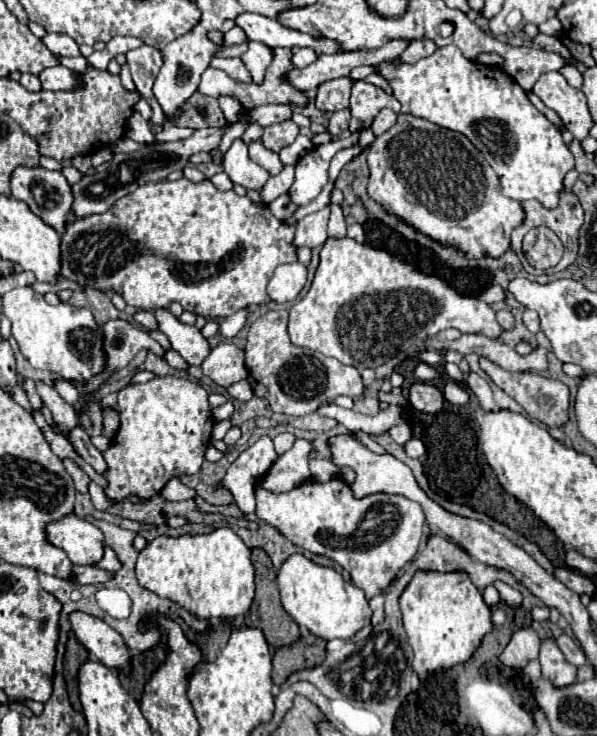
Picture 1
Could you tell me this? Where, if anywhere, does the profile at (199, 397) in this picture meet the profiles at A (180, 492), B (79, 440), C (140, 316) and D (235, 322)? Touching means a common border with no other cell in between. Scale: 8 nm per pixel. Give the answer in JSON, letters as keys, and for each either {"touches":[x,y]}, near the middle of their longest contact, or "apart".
{"A":{"touches":[168,481]},"B":{"touches":[105,462]},"C":"apart","D":"apart"}

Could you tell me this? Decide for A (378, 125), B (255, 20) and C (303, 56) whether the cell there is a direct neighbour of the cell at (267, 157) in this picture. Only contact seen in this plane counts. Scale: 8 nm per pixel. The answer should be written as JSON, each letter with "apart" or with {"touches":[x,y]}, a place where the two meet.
{"A":"apart","B":"apart","C":"apart"}

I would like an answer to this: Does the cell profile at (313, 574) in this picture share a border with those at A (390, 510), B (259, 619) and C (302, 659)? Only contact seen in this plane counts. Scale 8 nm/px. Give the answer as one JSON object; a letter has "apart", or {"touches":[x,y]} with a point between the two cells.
{"A":{"touches":[361,588]},"B":{"touches":[282,602]},"C":{"touches":[313,633]}}

